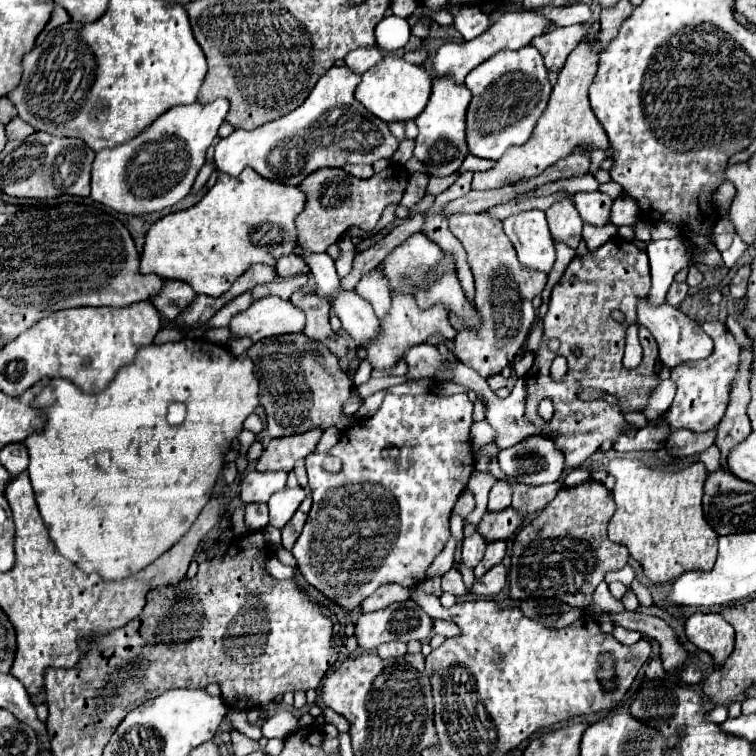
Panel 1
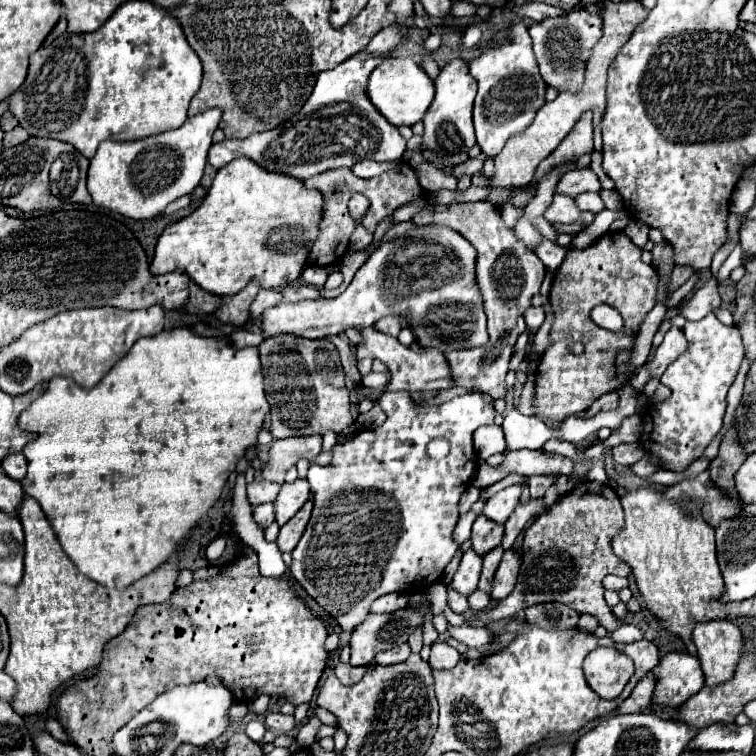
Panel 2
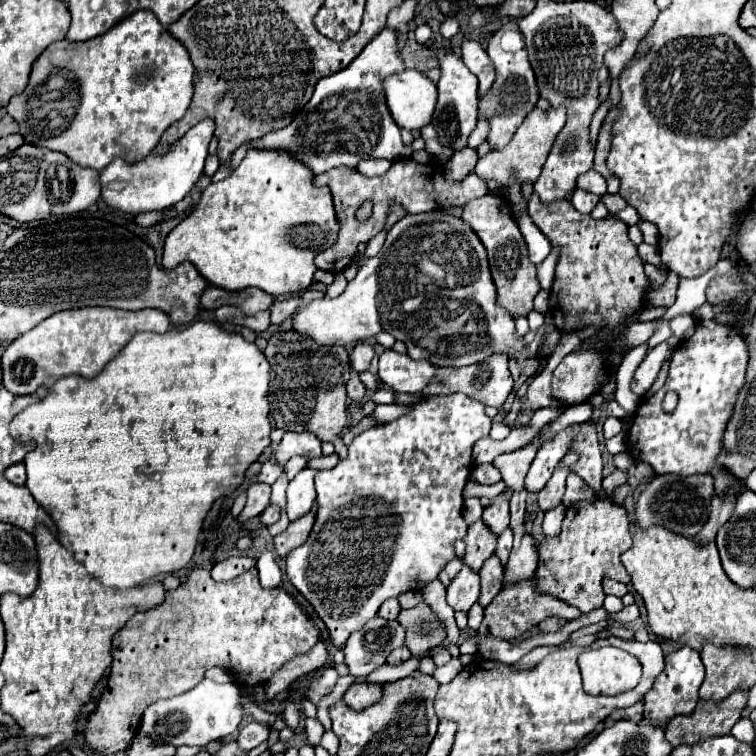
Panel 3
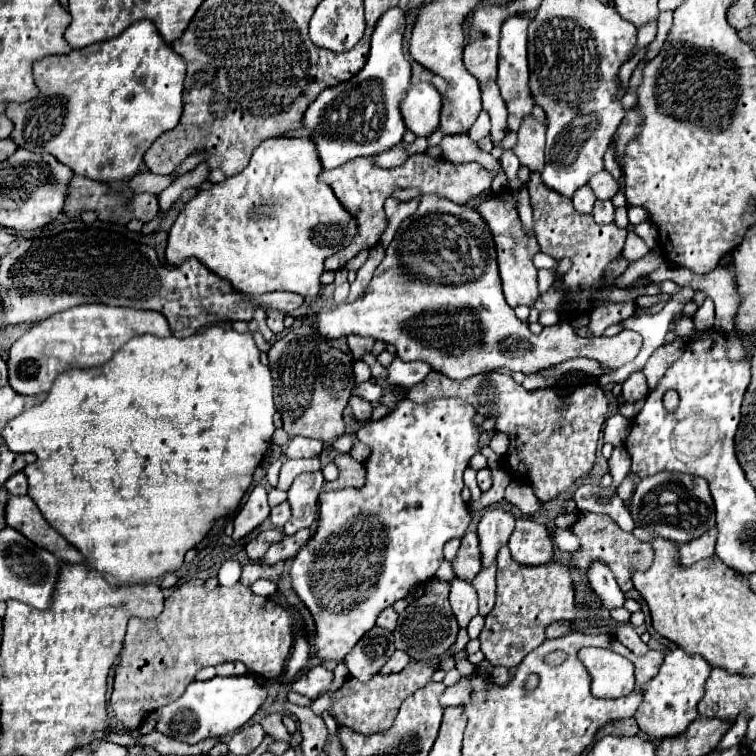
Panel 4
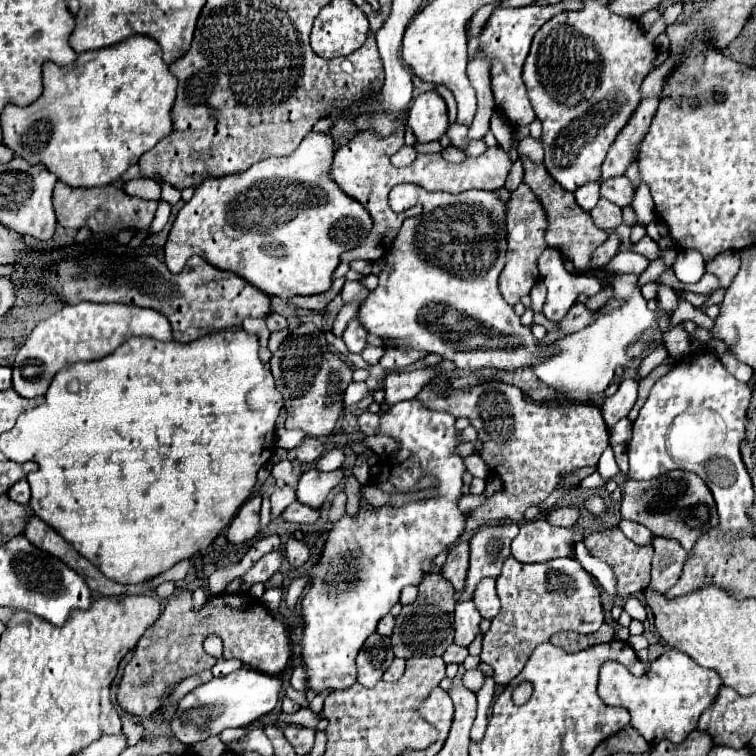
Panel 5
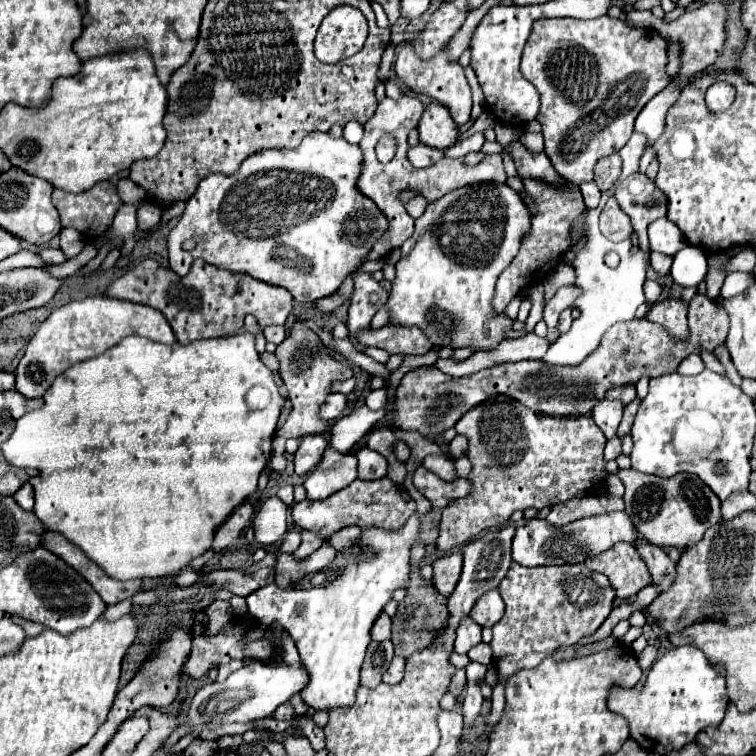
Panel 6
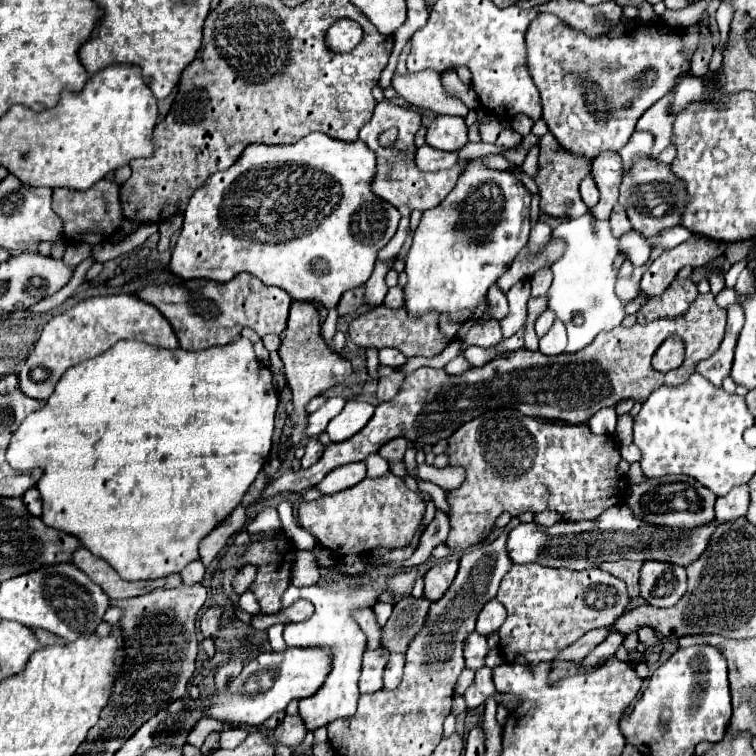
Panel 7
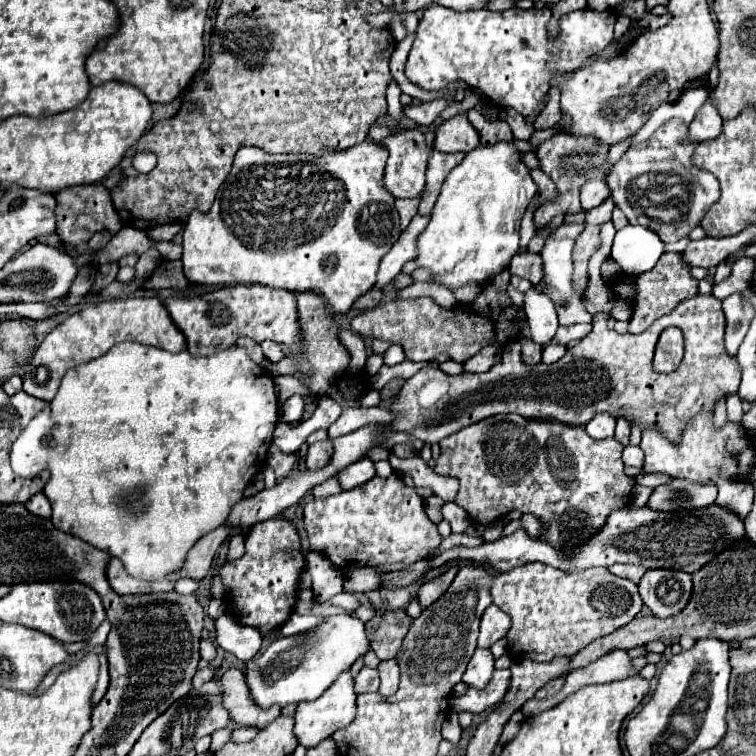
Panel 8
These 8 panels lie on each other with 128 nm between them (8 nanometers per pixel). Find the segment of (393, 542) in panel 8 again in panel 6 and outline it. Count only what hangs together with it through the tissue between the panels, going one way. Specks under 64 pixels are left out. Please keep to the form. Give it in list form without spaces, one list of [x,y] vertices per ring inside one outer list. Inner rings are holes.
[[[380,478],[372,482],[354,480],[346,488],[338,490],[336,494],[328,496],[326,500],[302,500],[292,506],[292,518],[294,524],[302,530],[310,530],[318,534],[320,538],[328,540],[332,534],[346,526],[358,526],[362,530],[366,528],[384,528],[384,530],[398,530],[406,520],[416,512],[416,502],[410,498],[406,490],[402,490],[398,484],[394,484],[390,478]]]

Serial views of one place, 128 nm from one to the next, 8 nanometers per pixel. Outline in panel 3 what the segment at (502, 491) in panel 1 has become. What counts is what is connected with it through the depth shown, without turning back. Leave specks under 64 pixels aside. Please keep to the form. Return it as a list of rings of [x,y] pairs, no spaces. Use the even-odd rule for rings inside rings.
[[[570,426],[566,430],[562,430],[560,434],[556,434],[554,438],[550,438],[540,450],[538,456],[534,458],[530,472],[526,476],[526,490],[540,490],[552,476],[556,464],[560,462],[560,458],[564,458],[564,454],[568,452],[568,440],[572,438],[572,434],[578,430],[576,426]],[[506,494],[496,496],[496,498],[490,502],[490,506],[484,508],[482,520],[484,520],[484,524],[492,530],[494,536],[500,536],[500,534],[508,528],[508,522],[510,522],[508,496],[506,496]]]

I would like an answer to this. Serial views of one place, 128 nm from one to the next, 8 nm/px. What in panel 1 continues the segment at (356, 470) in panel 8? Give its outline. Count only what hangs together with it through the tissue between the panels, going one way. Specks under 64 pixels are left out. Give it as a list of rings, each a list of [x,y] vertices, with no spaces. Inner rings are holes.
[[[296,486],[296,488],[284,488],[280,492],[276,492],[270,500],[270,524],[276,528],[284,528],[286,522],[294,516],[294,512],[298,510],[300,502],[304,500],[304,488]]]

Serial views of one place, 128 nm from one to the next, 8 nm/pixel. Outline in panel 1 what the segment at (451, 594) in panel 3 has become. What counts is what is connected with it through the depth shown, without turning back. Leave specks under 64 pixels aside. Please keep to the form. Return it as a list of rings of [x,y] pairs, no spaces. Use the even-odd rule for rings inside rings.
[[[474,532],[472,536],[464,538],[464,546],[462,546],[462,562],[468,566],[468,568],[474,568],[482,556],[484,556],[484,550],[486,550],[486,542],[484,538]]]

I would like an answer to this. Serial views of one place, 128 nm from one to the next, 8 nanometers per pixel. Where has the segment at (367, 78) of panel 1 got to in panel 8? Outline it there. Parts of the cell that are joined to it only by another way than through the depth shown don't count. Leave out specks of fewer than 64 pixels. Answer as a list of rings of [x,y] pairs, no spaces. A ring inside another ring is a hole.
[[[458,114],[450,120],[446,120],[436,130],[434,148],[440,152],[472,152],[480,144],[478,130],[472,128],[468,118],[464,114]]]

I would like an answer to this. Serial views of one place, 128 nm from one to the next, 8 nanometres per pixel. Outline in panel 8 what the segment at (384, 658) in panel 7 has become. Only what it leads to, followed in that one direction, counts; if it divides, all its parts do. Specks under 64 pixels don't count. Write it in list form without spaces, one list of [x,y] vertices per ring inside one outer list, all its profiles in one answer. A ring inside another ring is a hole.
[[[364,666],[360,670],[360,674],[356,676],[356,682],[354,682],[354,692],[356,694],[366,694],[366,692],[378,692],[378,684],[380,684],[380,678],[378,678],[378,672]]]

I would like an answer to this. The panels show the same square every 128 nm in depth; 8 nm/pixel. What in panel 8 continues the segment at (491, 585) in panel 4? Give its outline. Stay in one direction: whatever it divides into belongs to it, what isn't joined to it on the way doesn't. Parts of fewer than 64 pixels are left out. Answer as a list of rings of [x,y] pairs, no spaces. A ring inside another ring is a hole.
[[[488,606],[482,622],[480,622],[480,638],[478,638],[478,648],[490,648],[494,642],[504,638],[508,634],[508,628],[512,626],[510,616],[504,614],[498,606]]]

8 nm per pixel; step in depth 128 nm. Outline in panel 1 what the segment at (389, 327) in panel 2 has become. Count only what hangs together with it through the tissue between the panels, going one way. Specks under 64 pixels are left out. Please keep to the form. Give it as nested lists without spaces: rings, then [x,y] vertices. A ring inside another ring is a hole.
[[[380,266],[374,268],[372,272],[364,274],[354,292],[372,304],[378,320],[382,320],[382,316],[386,316],[386,312],[390,310],[390,286],[388,286],[388,280],[384,278]]]

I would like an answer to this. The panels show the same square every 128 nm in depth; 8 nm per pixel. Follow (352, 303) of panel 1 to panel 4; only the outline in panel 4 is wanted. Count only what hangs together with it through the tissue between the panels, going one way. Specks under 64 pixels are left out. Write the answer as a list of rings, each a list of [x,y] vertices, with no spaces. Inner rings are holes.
[[[396,358],[390,366],[388,366],[388,384],[390,386],[400,386],[400,388],[412,388],[418,382],[424,380],[424,376],[430,372],[430,364],[414,360],[414,362],[404,362],[400,358]]]

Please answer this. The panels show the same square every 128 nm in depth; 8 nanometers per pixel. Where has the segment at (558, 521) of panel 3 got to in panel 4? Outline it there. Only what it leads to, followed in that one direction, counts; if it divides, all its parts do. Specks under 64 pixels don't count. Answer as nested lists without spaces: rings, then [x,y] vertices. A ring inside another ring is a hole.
[[[554,528],[552,530],[552,536],[554,536],[554,542],[560,550],[564,552],[578,552],[580,544],[578,544],[578,538],[570,532],[570,530],[560,530],[560,528]]]

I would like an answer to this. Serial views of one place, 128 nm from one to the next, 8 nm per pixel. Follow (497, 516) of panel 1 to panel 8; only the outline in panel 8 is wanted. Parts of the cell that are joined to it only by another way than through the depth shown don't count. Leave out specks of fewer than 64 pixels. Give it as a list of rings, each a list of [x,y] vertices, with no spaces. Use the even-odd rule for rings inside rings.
[[[452,566],[452,568],[450,568],[448,572],[444,572],[442,576],[438,576],[438,578],[434,578],[434,580],[430,580],[430,582],[426,582],[426,584],[420,586],[418,602],[420,602],[420,608],[422,608],[422,610],[426,610],[432,602],[436,602],[436,600],[448,590],[448,586],[452,584],[456,572],[458,572],[458,568]]]

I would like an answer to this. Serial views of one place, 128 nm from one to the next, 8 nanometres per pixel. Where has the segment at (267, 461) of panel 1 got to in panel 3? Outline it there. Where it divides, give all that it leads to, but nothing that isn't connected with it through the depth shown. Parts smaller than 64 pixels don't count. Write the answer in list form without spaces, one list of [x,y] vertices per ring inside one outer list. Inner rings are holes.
[[[286,432],[282,442],[276,448],[276,462],[284,466],[292,456],[306,456],[306,458],[320,458],[322,456],[322,442],[312,436],[310,432],[294,434]],[[280,476],[274,484],[272,484],[272,504],[274,506],[280,506],[280,508],[284,508],[286,506],[286,489],[289,481],[284,478],[284,476]]]

